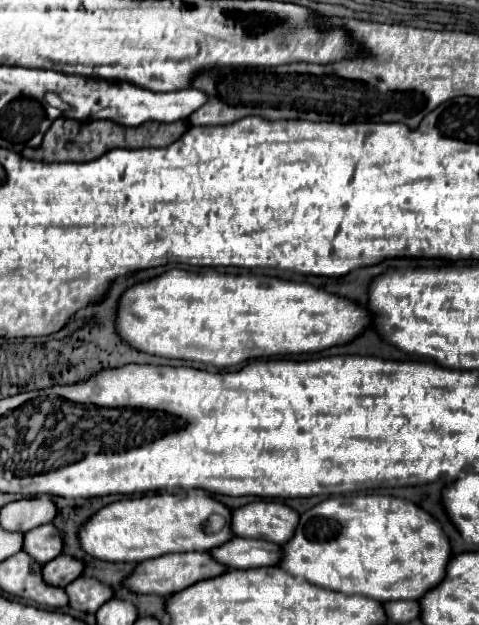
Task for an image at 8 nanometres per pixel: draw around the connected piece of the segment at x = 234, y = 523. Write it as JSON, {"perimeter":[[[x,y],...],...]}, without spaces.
{"perimeter":[[[253,501],[231,511],[231,531],[239,537],[265,539],[271,543],[287,543],[291,539],[299,515],[281,503]]]}

